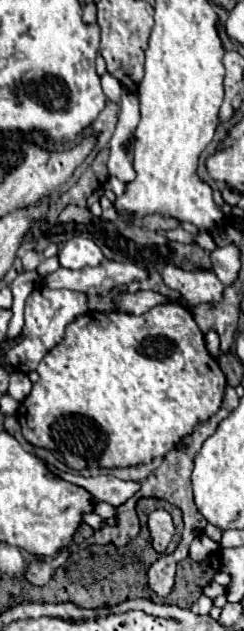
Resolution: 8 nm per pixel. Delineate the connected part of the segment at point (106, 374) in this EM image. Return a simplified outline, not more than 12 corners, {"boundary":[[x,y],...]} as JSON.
{"boundary":[[89,311],[17,413],[77,471],[165,457],[227,385],[191,311]]}

